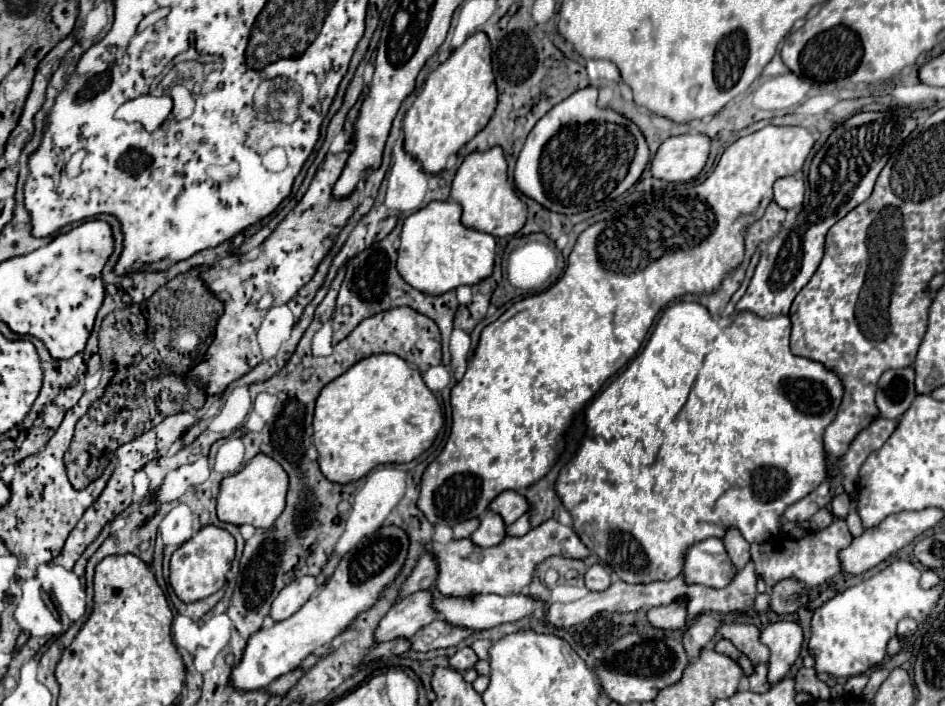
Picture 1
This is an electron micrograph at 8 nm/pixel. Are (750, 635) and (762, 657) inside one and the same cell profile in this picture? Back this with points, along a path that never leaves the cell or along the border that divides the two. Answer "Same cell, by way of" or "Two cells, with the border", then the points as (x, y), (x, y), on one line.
Same cell, by way of (756, 646)

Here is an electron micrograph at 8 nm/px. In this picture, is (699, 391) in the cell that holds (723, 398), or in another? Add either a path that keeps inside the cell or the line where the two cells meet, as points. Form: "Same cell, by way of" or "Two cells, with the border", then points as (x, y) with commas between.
Same cell, by way of (711, 395)

